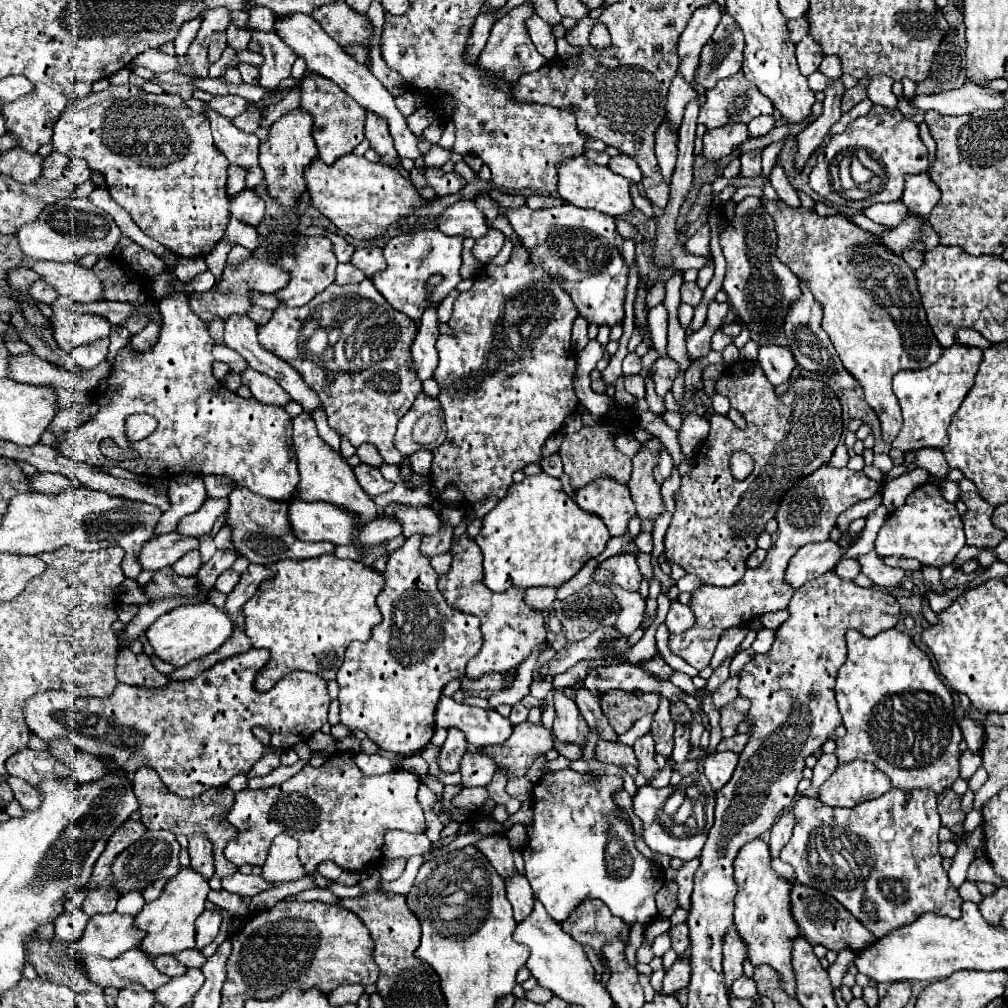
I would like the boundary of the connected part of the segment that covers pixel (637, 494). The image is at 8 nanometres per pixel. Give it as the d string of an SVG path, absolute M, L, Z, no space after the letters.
M652 437L650 441L646 441L642 445L642 451L632 459L634 471L632 471L628 489L630 489L632 501L636 505L636 515L642 521L646 521L646 519L654 521L658 515L662 515L666 511L662 495L660 495L660 485L652 477L654 451L658 451L660 445L662 445L660 439Z

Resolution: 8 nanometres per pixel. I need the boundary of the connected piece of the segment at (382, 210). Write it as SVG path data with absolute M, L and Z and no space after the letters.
M354 153L344 155L330 167L320 159L314 159L314 163L306 169L306 185L312 197L312 207L326 215L344 235L356 239L384 237L388 227L410 217L416 207L424 205L416 187L394 167L386 163L372 163Z

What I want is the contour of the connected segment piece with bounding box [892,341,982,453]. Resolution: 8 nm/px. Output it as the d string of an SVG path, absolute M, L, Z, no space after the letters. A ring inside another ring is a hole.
M956 341L952 347L944 349L938 363L920 371L898 371L894 375L894 395L900 401L904 415L904 425L898 437L892 441L894 449L900 451L918 451L924 447L944 447L948 443L946 429L952 415L958 411L960 403L974 385L974 375L982 359L982 349L968 347ZM906 443L928 443L928 445L906 445Z

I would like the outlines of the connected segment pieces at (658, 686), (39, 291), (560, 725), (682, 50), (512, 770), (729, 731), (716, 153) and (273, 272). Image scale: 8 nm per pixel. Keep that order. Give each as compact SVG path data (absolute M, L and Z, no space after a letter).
M622 663L622 665L612 665L612 667L602 667L600 669L592 669L590 675L586 677L584 685L594 693L594 695L602 695L610 689L622 689L622 691L640 691L640 693L660 693L664 697L668 697L672 703L674 701L684 701L693 712L700 713L705 727L710 732L711 727L709 719L702 709L702 705L694 699L694 697L684 697L682 689L674 689L674 685L670 681L658 681L654 675L650 675L648 671L644 671L638 665L630 665L630 663Z
M40 279L40 281L36 281L36 283L28 289L28 293L30 293L36 301L46 303L46 305L50 305L50 303L58 297L58 293L54 291L54 287L50 287L48 283L42 283L42 279Z
M562 691L554 693L554 705L556 705L556 721L552 727L552 733L556 741L560 743L574 743L578 747L586 745L588 727L582 715L578 715L578 707L572 699L568 699Z
M712 3L710 7L698 9L690 17L686 29L682 31L676 53L680 57L678 73L682 75L682 79L686 79L686 83L694 81L694 73L700 65L700 51L706 45L706 41L710 39L710 35L714 33L720 17L722 17L722 11L720 11L718 3Z
M542 723L514 725L514 733L502 747L486 747L482 753L490 755L500 767L508 769L508 777L522 777L532 767L534 759L552 749L552 733Z
M736 697L734 701L730 701L728 705L724 705L720 709L722 737L734 737L736 735L736 727L744 721L748 709L750 709L750 701L744 697Z
M736 123L730 127L720 127L714 131L706 131L702 155L708 161L718 161L722 157L732 155L748 137L750 137L750 133L748 133L746 125L742 125L742 123Z
M252 253L242 263L226 263L226 269L224 269L218 285L214 285L206 293L194 293L194 295L190 295L188 301L190 301L190 309L206 325L210 325L212 319L228 321L232 315L248 315L248 311L252 307L252 301L250 301L250 293L252 291L258 291L258 293L276 293L276 291L284 289L288 281L290 281L290 273L284 271L282 267L278 267L278 263L270 263L270 259L266 259L266 255L254 255Z

